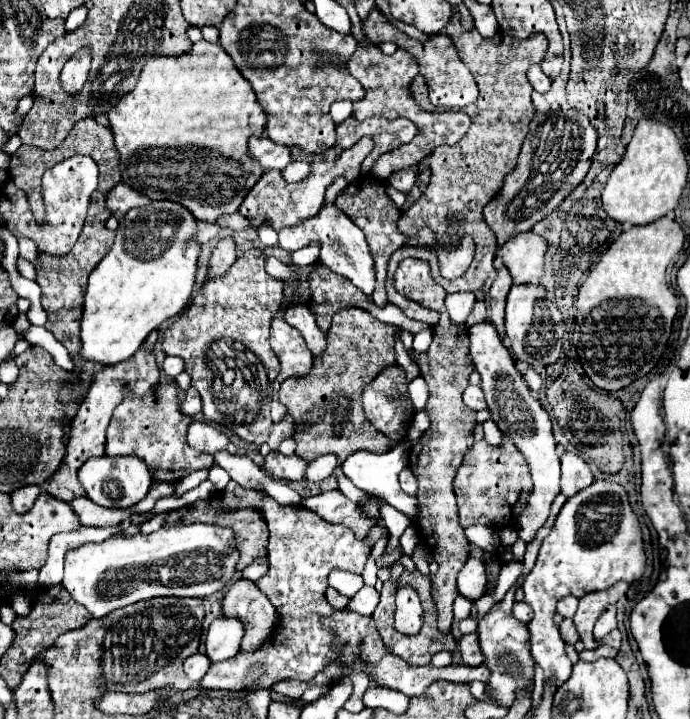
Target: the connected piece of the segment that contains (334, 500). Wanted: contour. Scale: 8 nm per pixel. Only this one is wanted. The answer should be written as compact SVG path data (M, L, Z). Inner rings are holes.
M338 489L328 491L328 493L320 493L316 497L308 497L302 501L302 505L306 509L312 509L322 519L326 519L334 525L346 525L360 541L366 539L370 529L378 523L370 517L364 517L360 505L346 499Z

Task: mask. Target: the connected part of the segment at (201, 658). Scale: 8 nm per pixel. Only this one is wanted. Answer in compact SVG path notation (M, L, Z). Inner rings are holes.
M196 653L196 655L190 655L186 661L184 661L184 673L190 677L190 681L198 683L204 673L208 671L210 667L210 659L204 655L204 653Z

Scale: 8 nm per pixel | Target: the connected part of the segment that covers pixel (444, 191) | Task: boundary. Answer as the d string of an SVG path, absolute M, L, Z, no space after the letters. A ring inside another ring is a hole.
M456 11L450 17L450 23L446 25L444 33L452 37L460 59L468 65L470 73L478 83L480 95L472 105L458 109L470 117L472 125L456 145L434 149L430 157L430 183L420 195L418 203L414 203L410 209L402 213L398 229L404 235L412 235L420 227L448 229L446 233L472 235L476 243L476 255L472 265L466 269L466 279L460 277L460 281L444 283L460 283L460 291L474 291L484 285L488 271L494 269L492 263L498 247L494 233L482 221L482 209L488 201L496 197L498 189L502 189L504 177L512 173L518 163L518 155L528 133L528 123L534 115L534 105L530 99L534 89L526 79L526 69L530 65L542 63L548 41L544 35L532 35L524 41L518 41L510 35L504 35L502 31L498 31L494 39L486 41L476 29L462 29Z

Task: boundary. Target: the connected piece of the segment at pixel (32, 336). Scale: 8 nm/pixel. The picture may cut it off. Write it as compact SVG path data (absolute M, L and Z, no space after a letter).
M32 325L32 327L26 331L24 337L26 337L28 343L44 347L44 349L52 355L52 359L56 361L56 365L62 367L64 371L70 371L70 373L80 373L80 371L82 371L82 367L72 361L72 357L70 357L70 353L66 351L66 347L64 347L46 327L34 327L34 325Z

